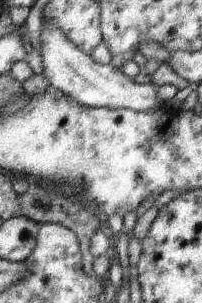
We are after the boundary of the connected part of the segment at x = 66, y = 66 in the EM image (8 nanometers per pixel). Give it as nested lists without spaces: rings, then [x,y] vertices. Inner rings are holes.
[[[49,22],[41,25],[41,57],[43,58],[43,75],[49,82],[49,87],[59,90],[65,96],[76,100],[85,107],[106,107],[109,109],[130,109],[147,113],[153,108],[159,108],[164,101],[157,96],[155,86],[149,84],[137,84],[117,68],[110,64],[99,65],[93,62],[91,56],[84,54],[71,42],[51,26]]]

